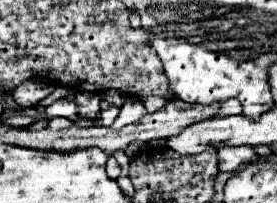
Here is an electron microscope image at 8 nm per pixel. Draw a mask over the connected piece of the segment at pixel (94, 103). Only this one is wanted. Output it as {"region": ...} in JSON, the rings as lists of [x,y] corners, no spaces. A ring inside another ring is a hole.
{"region":[[[82,92],[82,100],[76,98],[76,102],[78,102],[78,114],[82,118],[92,118],[92,120],[98,118],[98,112],[100,112],[100,96],[98,94]]]}

